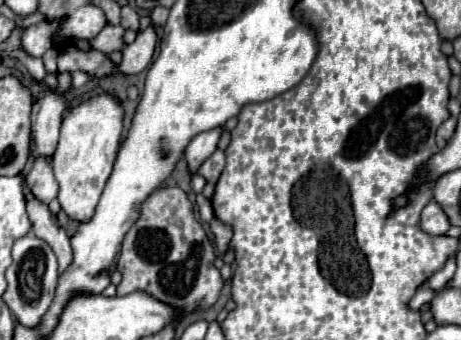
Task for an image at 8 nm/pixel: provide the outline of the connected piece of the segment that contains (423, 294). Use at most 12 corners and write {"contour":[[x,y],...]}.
{"contour":[[429,284],[417,290],[409,306],[419,310],[441,292],[431,290]]}

